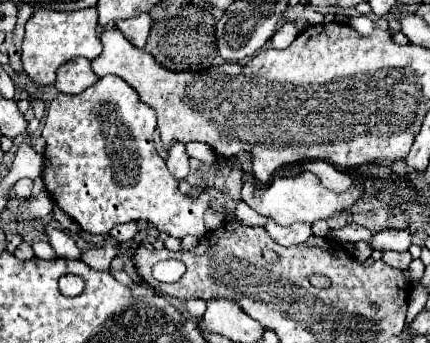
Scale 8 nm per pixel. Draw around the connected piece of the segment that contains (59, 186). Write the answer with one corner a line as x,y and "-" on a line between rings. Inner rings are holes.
117,76
99,78
97,84
85,88
81,94
59,93
51,102
43,138
47,144
45,150
45,168
43,178
47,192
51,198
79,222
85,232
91,234
109,234
113,226
131,222
131,220
147,220
173,238
185,238
189,234
203,238
207,234
205,228
205,212
211,208
211,196
207,192
207,200
199,200
199,206
187,196
179,192
179,182
171,176
165,166
165,160
157,154
153,146
153,130
157,126
155,112
151,106
143,104
137,92

